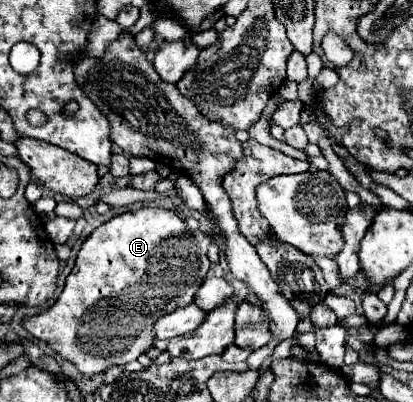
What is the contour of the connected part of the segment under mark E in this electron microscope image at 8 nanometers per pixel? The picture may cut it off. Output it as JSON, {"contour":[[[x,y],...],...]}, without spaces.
{"contour":[[[140,208],[114,216],[84,240],[58,300],[50,308],[22,318],[22,326],[32,338],[46,342],[64,360],[70,360],[84,376],[102,374],[110,366],[126,366],[154,348],[152,324],[160,316],[188,306],[194,300],[210,268],[206,256],[210,244],[212,240],[206,234],[186,232],[186,222],[166,208]]]}

